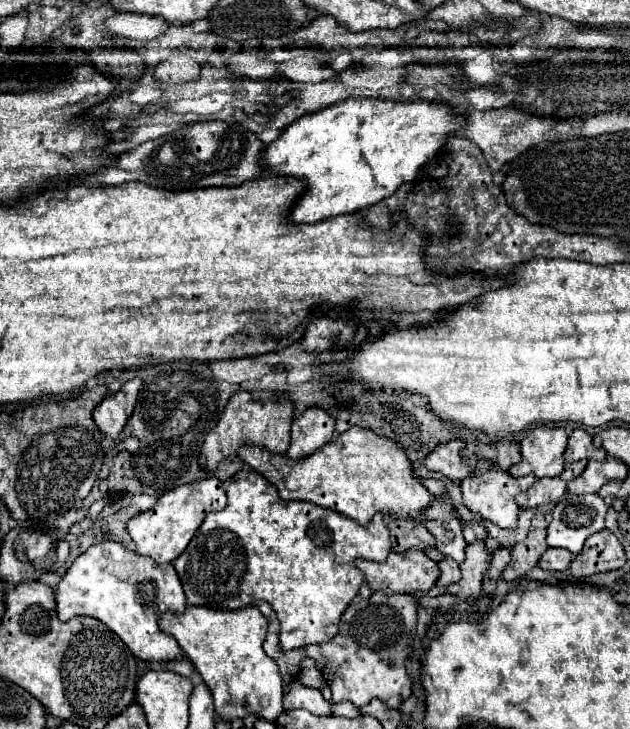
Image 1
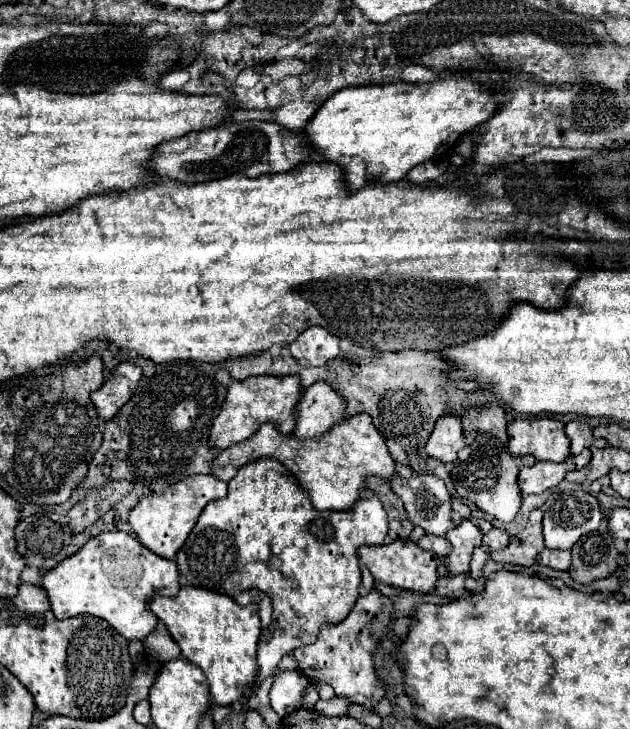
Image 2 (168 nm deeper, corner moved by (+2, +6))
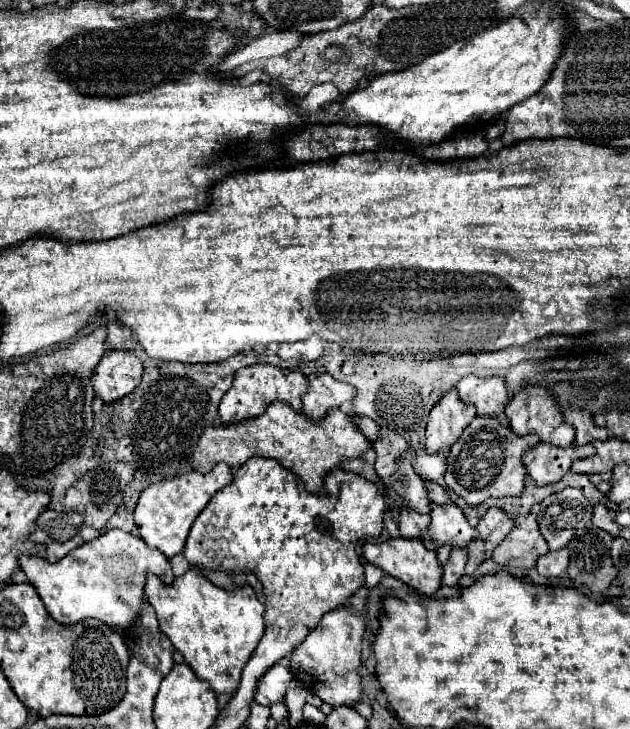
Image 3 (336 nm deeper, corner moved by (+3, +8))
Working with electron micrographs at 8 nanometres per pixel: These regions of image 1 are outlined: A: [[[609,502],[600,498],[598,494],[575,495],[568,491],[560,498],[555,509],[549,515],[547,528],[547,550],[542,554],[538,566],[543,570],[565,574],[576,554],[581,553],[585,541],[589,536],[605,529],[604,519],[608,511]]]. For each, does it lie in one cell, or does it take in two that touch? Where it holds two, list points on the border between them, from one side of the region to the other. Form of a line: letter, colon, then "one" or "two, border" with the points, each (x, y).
A: two, border (548, 547), (565, 547), (574, 555)

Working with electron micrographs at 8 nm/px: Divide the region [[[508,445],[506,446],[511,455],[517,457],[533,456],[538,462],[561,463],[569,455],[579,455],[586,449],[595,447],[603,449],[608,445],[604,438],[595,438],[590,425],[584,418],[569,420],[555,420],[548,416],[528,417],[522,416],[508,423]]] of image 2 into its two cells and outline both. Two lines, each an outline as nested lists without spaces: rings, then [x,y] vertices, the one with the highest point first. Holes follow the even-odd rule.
[[[522,416],[508,423],[508,445],[511,455],[517,457],[533,456],[538,462],[561,463],[570,455],[570,441],[565,433],[565,420],[555,420],[548,416]]]
[[[584,418],[565,420],[565,433],[570,441],[570,455],[579,455],[581,451],[591,449],[591,447],[603,449],[608,445],[604,438],[598,439],[593,436],[592,429]]]

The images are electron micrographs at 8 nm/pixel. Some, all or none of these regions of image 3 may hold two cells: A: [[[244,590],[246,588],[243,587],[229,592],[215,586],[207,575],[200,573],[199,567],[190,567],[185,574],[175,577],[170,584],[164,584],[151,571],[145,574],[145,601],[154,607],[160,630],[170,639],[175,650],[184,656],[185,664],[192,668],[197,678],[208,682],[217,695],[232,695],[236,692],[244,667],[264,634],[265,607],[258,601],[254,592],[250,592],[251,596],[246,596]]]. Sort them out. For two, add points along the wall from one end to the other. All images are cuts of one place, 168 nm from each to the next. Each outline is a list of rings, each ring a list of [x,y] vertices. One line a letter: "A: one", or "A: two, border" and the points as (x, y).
A: one

